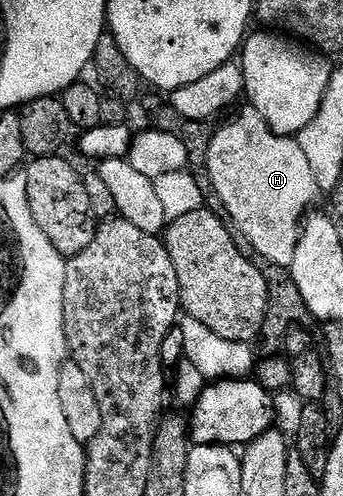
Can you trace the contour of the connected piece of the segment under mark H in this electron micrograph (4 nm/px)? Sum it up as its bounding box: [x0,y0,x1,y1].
[206,108,322,270]

